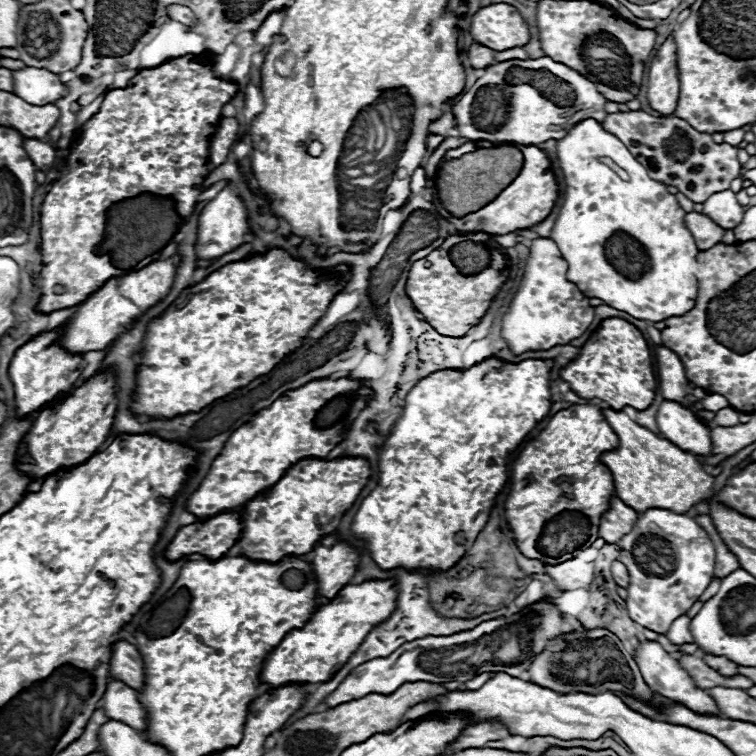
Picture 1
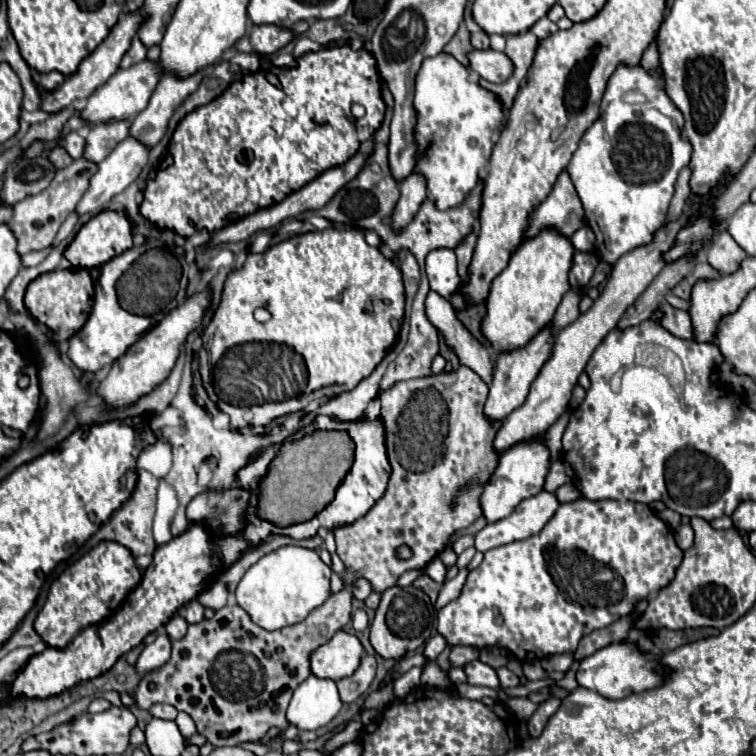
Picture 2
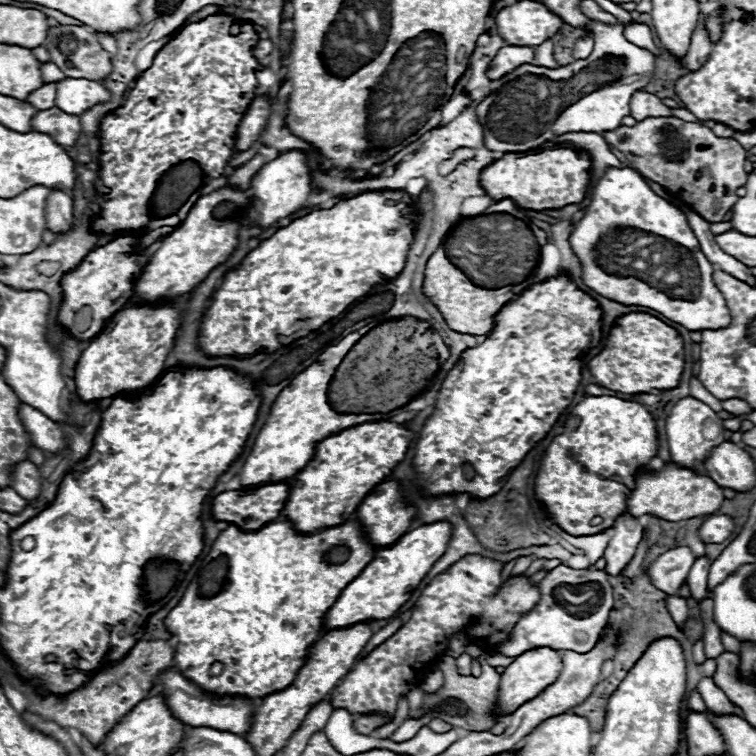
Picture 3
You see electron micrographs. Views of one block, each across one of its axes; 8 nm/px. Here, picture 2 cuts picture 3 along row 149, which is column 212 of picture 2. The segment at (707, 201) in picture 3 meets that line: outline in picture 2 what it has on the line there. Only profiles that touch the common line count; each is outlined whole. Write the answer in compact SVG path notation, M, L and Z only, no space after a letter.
M344 588L342 592L332 594L328 602L312 610L312 614L304 618L304 622L298 622L296 626L284 626L284 630L270 632L256 626L256 622L248 618L248 612L244 608L236 604L226 604L224 608L216 610L212 618L202 618L200 622L190 624L186 636L172 642L172 658L160 670L152 670L142 676L134 694L136 706L142 710L150 710L152 704L166 702L178 710L184 710L196 722L198 734L202 734L216 748L260 740L272 726L286 730L288 728L286 708L292 698L292 692L310 676L308 668L310 652L326 644L334 636L334 632L342 630L350 622L350 610L352 610L352 590Z

